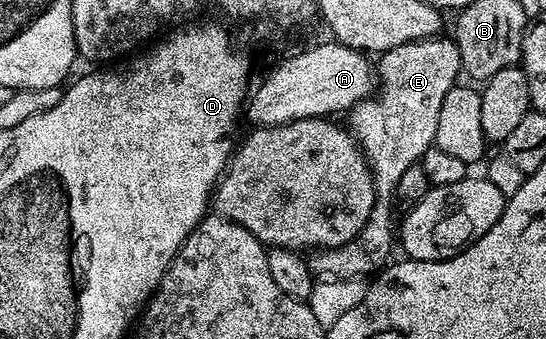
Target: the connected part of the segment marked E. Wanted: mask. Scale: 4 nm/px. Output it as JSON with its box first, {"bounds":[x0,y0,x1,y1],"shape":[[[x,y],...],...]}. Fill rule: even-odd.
{"bounds":[308,38,463,280],"shape":[[[431,38],[428,40],[410,40],[404,46],[396,46],[391,52],[381,53],[376,60],[377,91],[370,99],[362,100],[354,108],[349,109],[349,127],[355,140],[366,155],[370,164],[370,173],[374,175],[374,205],[372,214],[360,230],[360,234],[352,242],[339,248],[318,250],[309,257],[308,265],[318,280],[343,280],[344,278],[370,278],[387,267],[391,259],[390,251],[396,248],[396,220],[390,217],[390,203],[395,203],[400,177],[408,166],[421,161],[424,150],[434,147],[436,138],[436,122],[440,118],[440,105],[444,103],[444,94],[459,83],[458,76],[463,75],[460,62],[460,50],[453,39]]]}

